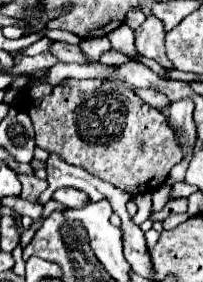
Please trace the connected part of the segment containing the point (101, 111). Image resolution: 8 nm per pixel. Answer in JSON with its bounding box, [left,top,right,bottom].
[19,80,183,196]

